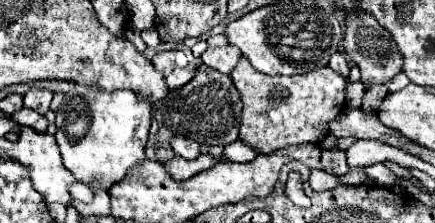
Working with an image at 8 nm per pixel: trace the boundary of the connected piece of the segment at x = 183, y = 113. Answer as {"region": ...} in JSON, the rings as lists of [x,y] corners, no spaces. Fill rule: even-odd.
{"region":[[[200,66],[196,76],[182,88],[170,90],[170,94],[152,106],[152,126],[146,142],[146,158],[166,162],[170,158],[170,138],[184,136],[204,146],[228,146],[238,140],[242,100],[228,74],[208,70]]]}

